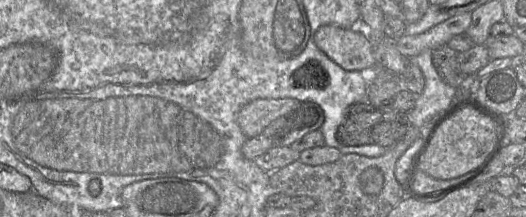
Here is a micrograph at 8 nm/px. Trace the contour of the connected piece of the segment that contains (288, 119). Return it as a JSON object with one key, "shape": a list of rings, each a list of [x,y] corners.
{"shape":[[[304,101],[296,109],[273,121],[263,131],[273,147],[291,146],[306,134],[321,129],[325,112],[316,102]]]}

